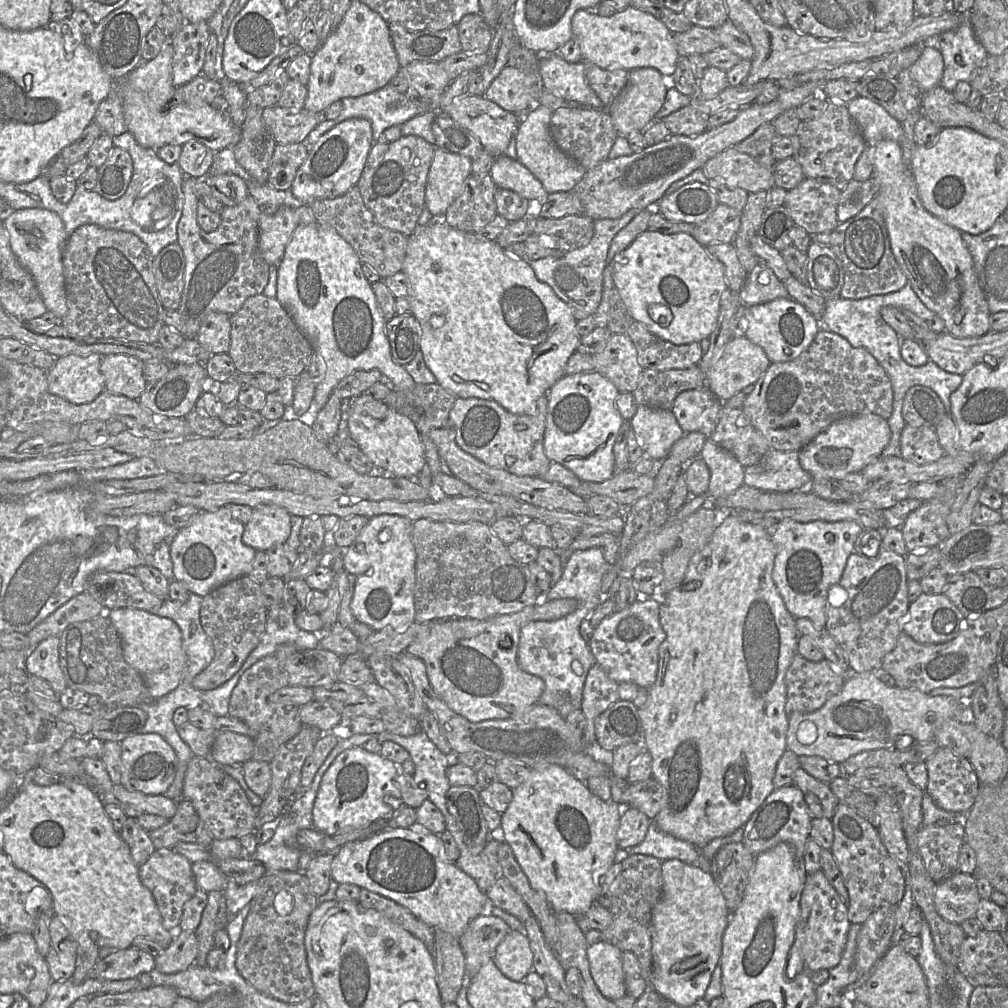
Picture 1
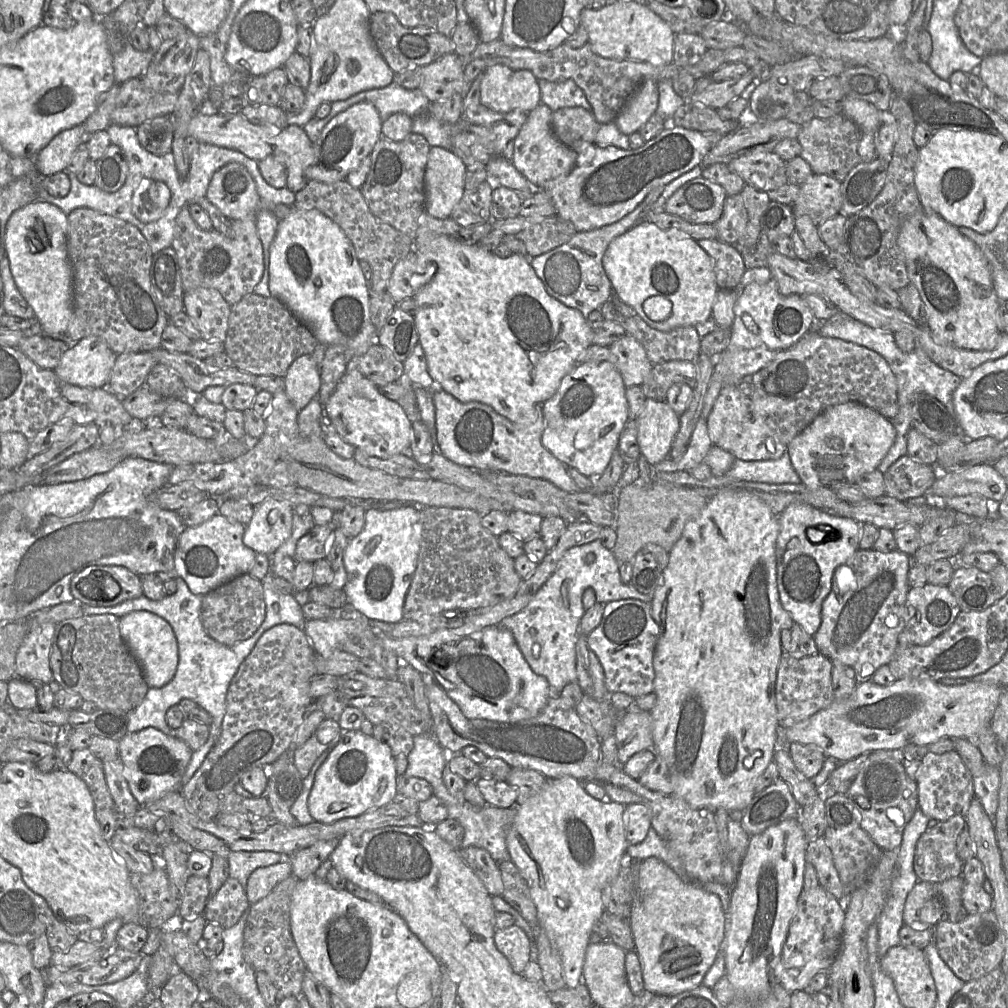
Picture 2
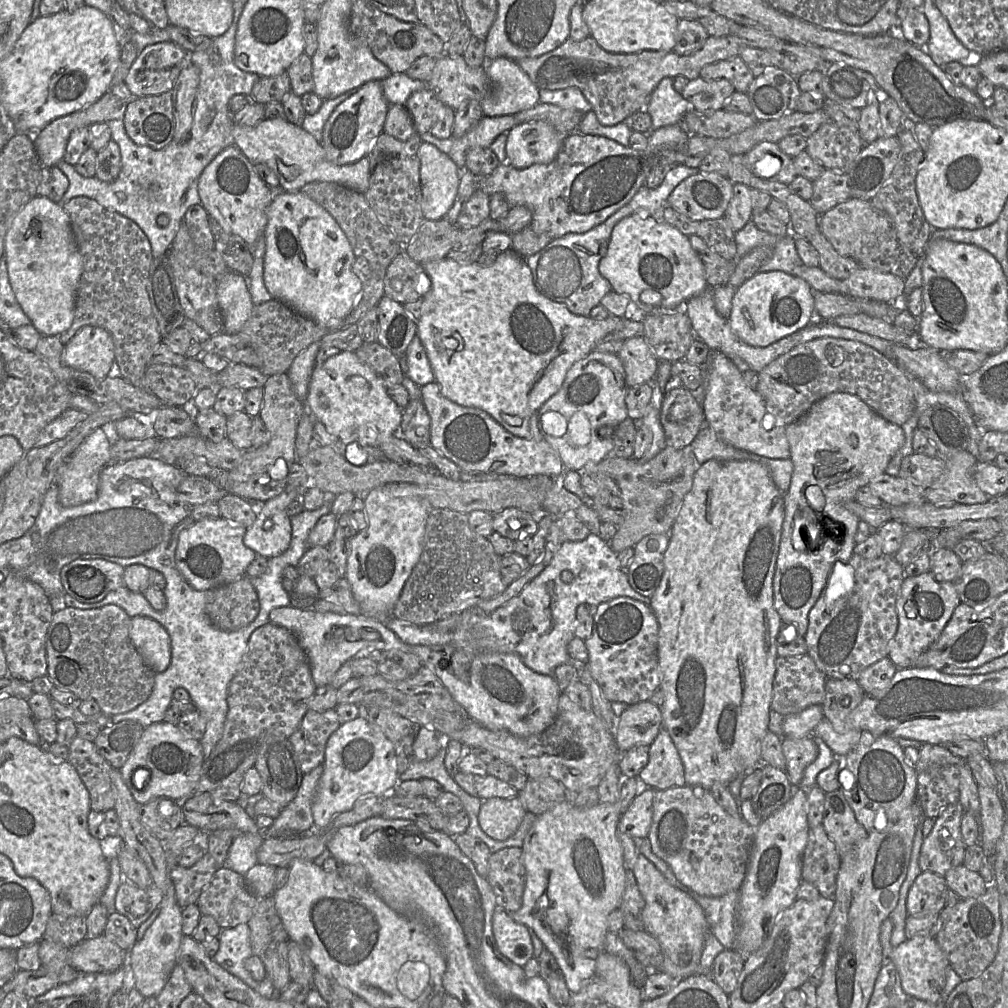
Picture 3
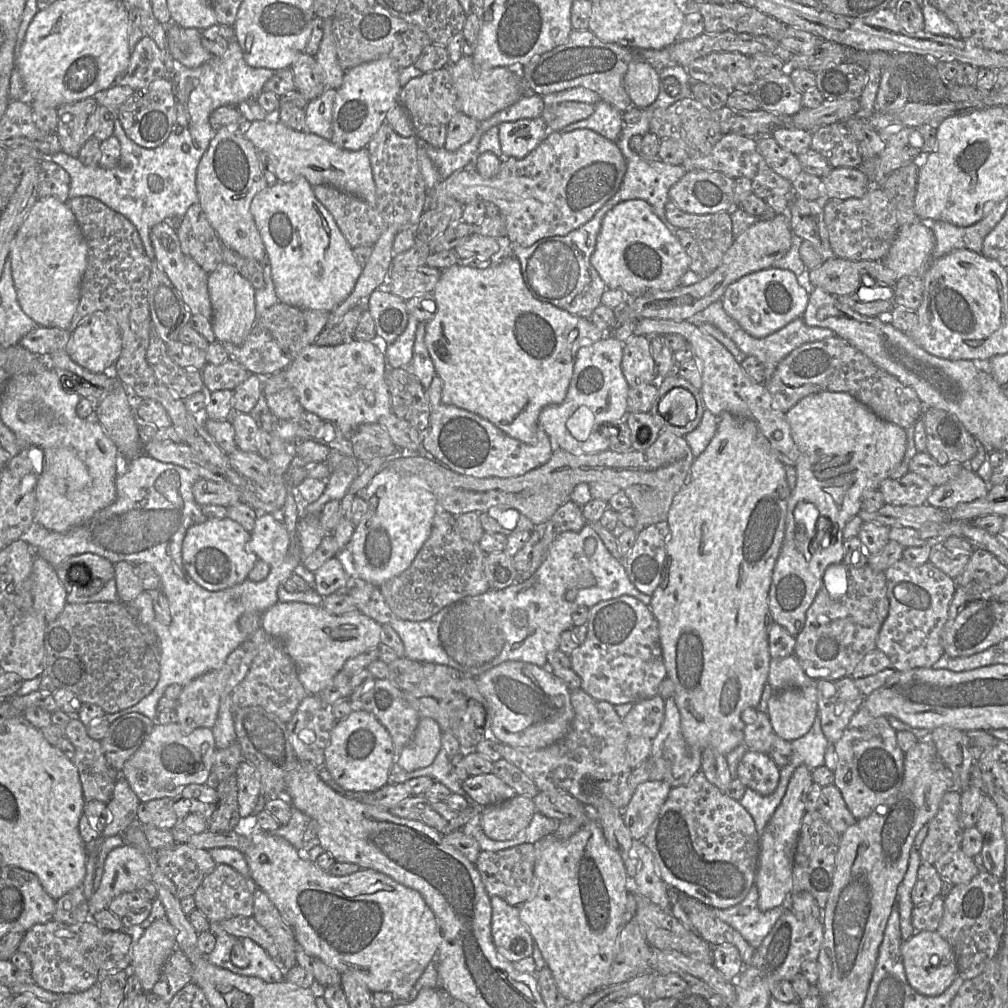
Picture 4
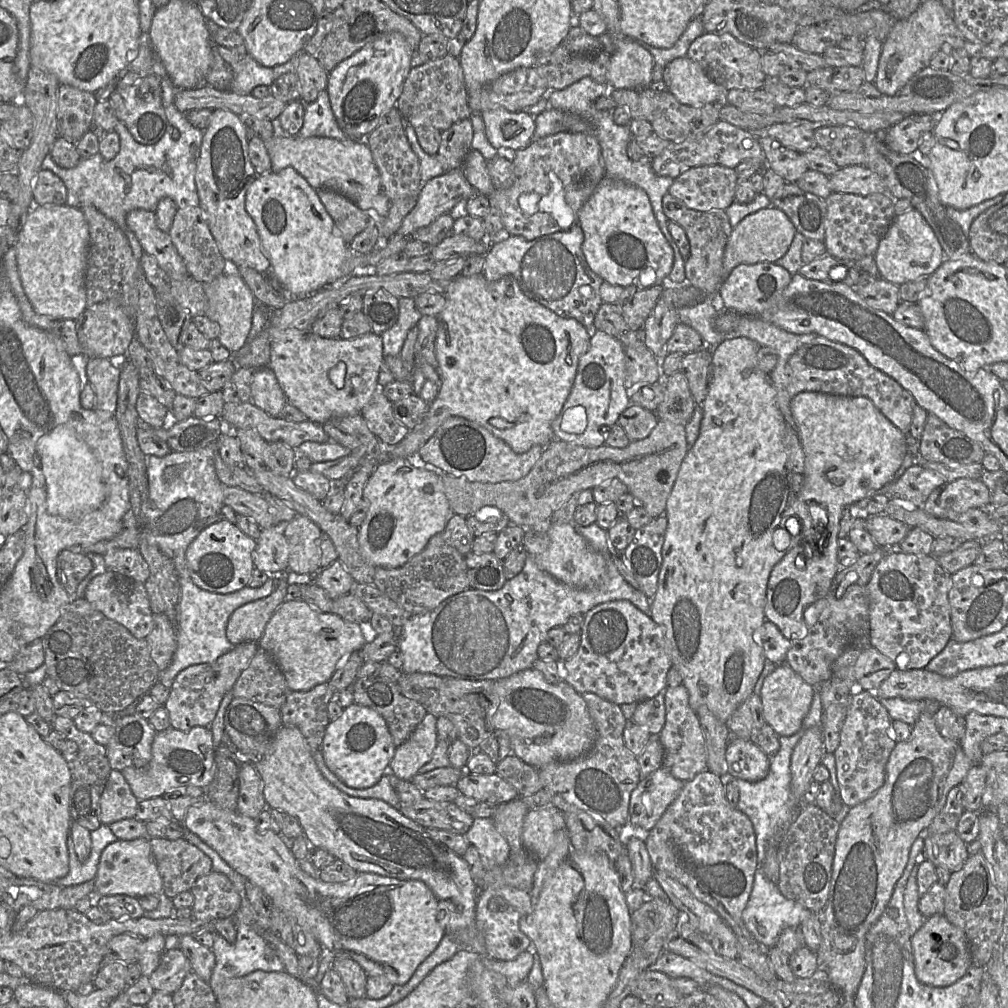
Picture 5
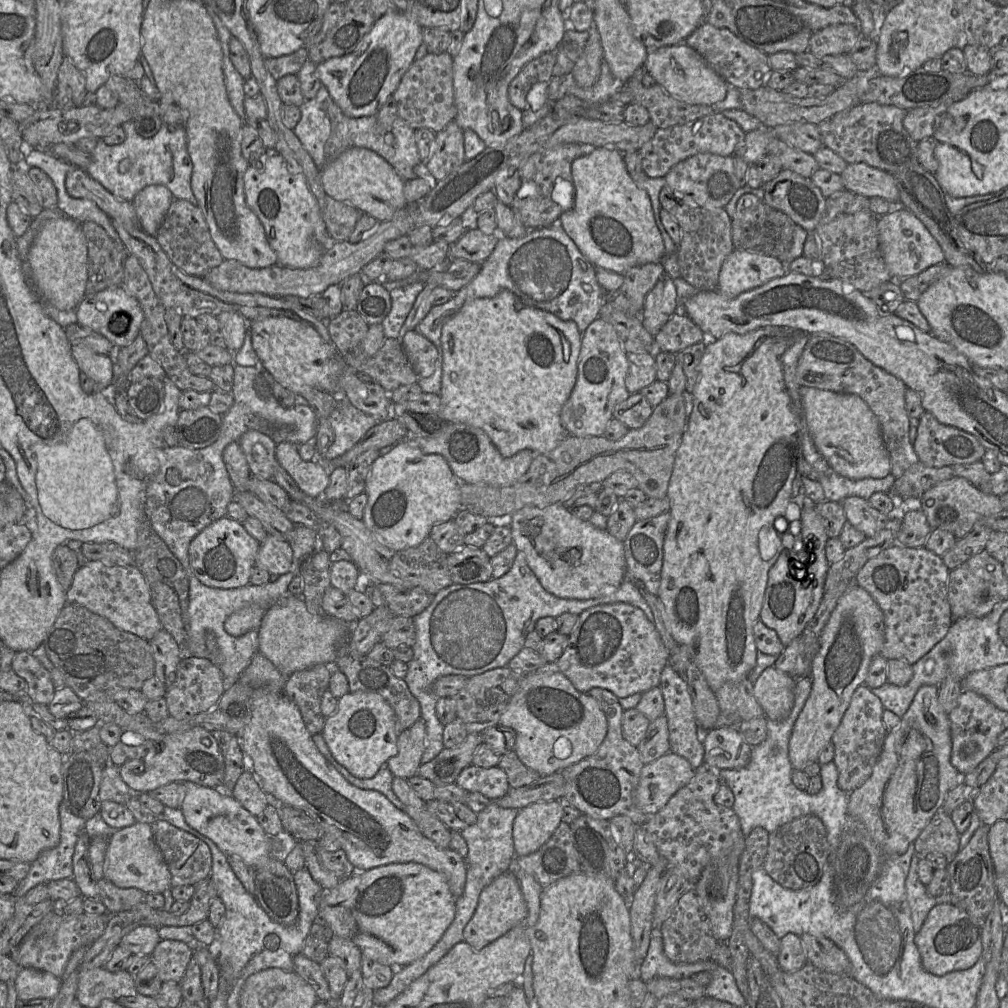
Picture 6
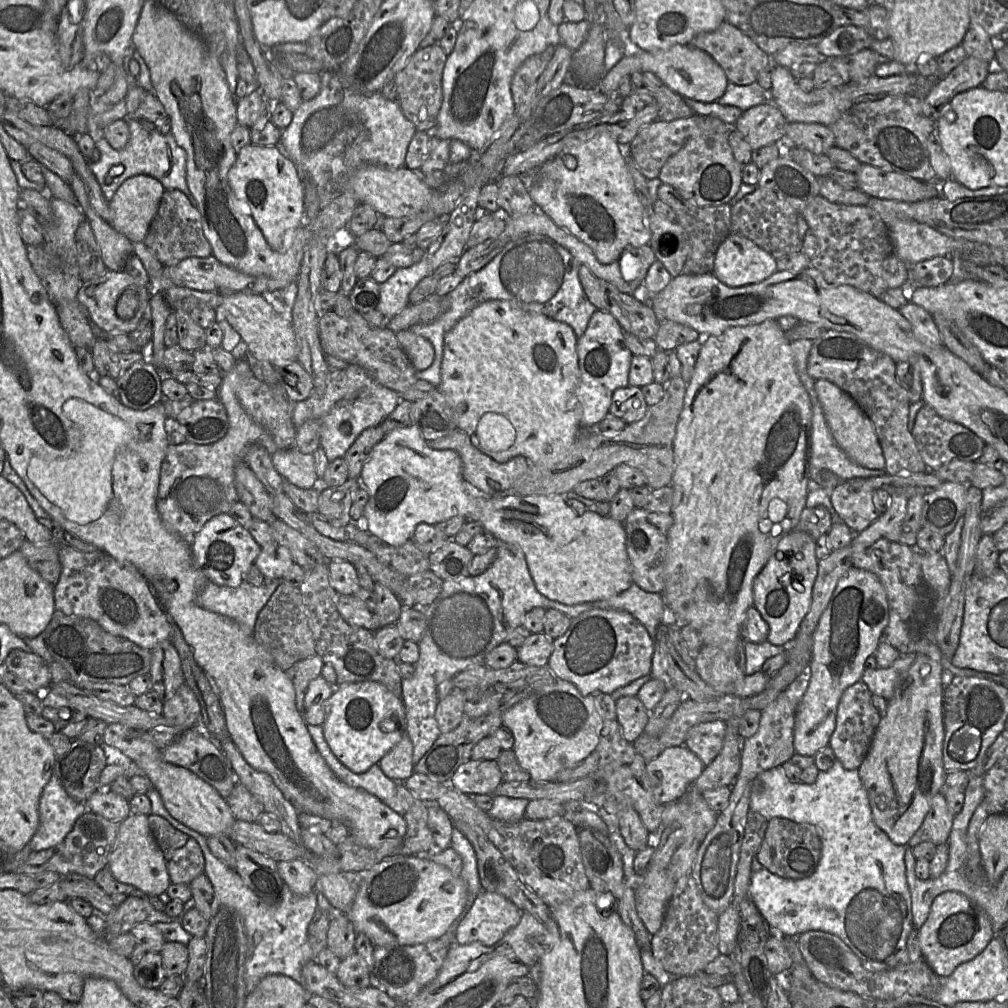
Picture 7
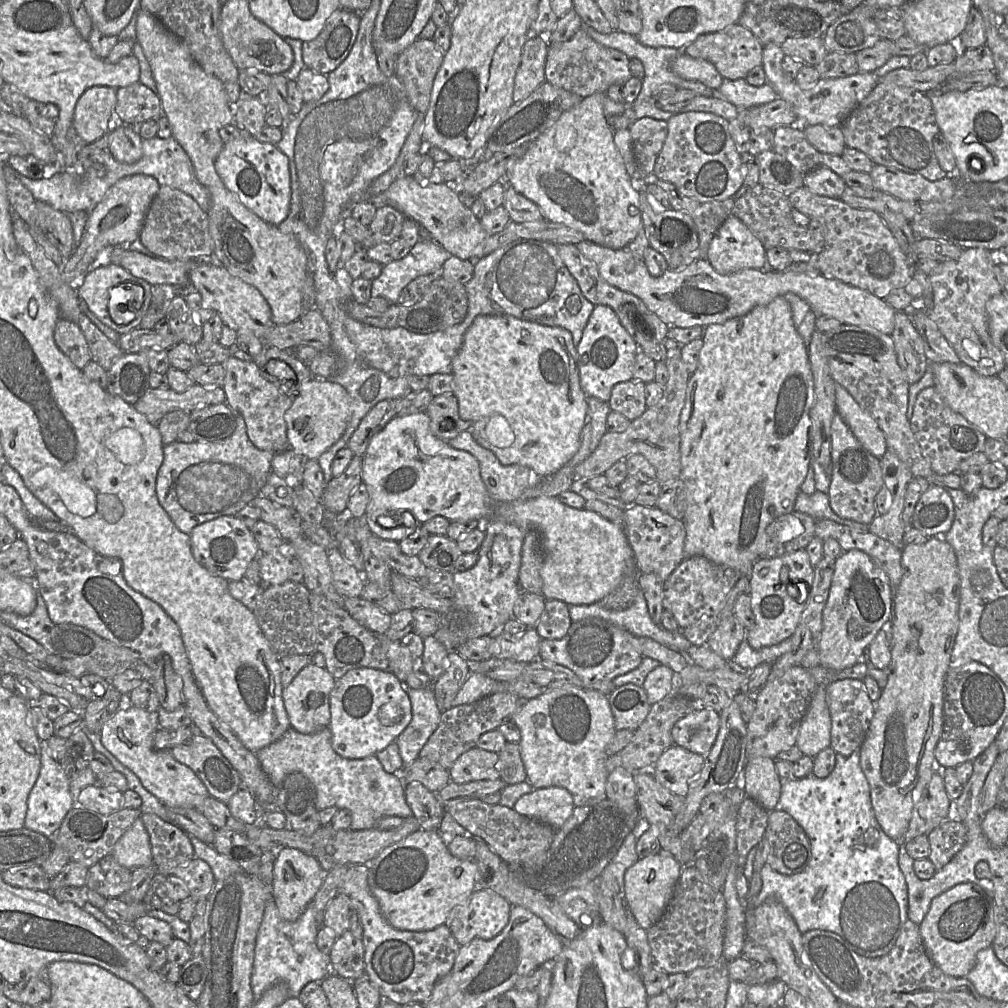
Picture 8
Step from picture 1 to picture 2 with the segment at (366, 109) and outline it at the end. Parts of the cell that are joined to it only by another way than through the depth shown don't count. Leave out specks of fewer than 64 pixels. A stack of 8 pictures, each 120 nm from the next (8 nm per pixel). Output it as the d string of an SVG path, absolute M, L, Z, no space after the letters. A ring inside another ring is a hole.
M393 81L386 87L362 91L346 100L333 102L331 111L336 109L337 113L331 118L363 101L370 102L376 107L383 122L399 112L412 118L427 114L431 104L419 88L408 90Z

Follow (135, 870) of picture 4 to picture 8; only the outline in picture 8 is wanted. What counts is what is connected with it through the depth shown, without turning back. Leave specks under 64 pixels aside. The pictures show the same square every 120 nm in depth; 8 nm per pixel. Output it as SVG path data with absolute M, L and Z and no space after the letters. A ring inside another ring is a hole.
M141 817L120 837L112 855L120 865L130 870L153 865L149 834Z

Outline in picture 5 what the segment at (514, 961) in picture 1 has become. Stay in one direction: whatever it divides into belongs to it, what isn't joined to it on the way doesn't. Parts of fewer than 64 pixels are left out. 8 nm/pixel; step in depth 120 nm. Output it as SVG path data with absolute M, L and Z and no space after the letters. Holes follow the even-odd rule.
M510 886L484 887L479 891L476 904L476 924L485 942L487 957L495 960L513 960L532 945L530 938L520 929L520 920L533 908L531 893Z

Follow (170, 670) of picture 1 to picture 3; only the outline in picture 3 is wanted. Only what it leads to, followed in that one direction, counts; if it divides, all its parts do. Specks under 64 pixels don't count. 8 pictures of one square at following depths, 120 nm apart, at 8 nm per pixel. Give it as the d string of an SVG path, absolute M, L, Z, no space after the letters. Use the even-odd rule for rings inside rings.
M137 616L131 619L130 638L145 663L155 672L164 672L171 663L171 639L157 621Z

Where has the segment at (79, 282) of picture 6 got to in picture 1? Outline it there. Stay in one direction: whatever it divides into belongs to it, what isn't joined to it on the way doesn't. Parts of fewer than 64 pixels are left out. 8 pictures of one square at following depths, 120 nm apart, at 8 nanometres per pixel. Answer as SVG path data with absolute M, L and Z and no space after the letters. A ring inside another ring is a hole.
M26 208L2 215L2 220L9 233L11 249L20 264L32 275L47 311L62 319L67 313L63 260L68 240L62 219L47 209Z

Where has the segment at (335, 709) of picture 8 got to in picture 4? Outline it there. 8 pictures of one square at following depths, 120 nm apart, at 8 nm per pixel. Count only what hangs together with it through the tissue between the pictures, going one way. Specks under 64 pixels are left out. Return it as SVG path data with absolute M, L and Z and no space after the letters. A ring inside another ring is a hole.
M365 710L352 711L334 725L324 750L324 766L334 781L344 790L372 793L388 783L393 765L394 749L391 737L375 716Z

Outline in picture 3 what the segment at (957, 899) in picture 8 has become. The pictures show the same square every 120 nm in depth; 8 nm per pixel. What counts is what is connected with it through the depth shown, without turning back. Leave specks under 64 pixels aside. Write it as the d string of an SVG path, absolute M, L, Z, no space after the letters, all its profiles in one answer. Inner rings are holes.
M917 936L893 948L891 958L895 964L904 992L931 1004L938 1004L946 984L946 971L951 967L935 938Z

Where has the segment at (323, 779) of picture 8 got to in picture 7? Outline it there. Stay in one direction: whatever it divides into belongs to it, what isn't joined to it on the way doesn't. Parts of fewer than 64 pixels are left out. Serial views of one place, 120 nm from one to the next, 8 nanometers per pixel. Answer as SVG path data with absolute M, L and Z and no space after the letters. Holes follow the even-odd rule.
M307 724L313 742L336 777L353 788L361 788L376 796L392 810L401 816L405 814L405 808L398 797L397 782L387 777L379 764L374 764L364 773L354 773L344 766L333 754L324 738L323 727Z

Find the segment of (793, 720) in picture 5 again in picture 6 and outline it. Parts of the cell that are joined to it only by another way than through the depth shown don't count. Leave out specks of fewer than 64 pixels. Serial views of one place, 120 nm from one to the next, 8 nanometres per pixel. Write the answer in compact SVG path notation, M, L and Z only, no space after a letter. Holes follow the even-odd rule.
M774 666L767 667L753 684L753 693L767 719L785 719L794 704L796 679Z

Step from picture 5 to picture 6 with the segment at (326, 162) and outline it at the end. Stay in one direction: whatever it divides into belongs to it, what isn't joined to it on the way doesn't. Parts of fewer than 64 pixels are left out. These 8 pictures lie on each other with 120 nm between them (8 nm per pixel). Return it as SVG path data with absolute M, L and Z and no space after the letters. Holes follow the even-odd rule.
M353 147L332 159L321 171L321 182L326 194L335 200L349 204L362 213L367 213L379 222L390 220L400 209L408 205L404 196L405 181L395 169L376 152L362 147Z

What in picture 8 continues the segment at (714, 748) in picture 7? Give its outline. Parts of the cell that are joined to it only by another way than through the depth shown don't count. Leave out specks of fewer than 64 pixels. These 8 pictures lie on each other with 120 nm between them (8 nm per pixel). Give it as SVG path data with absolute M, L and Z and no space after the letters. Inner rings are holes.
M699 706L678 720L671 730L674 745L686 748L704 758L711 750L720 729L720 714Z

